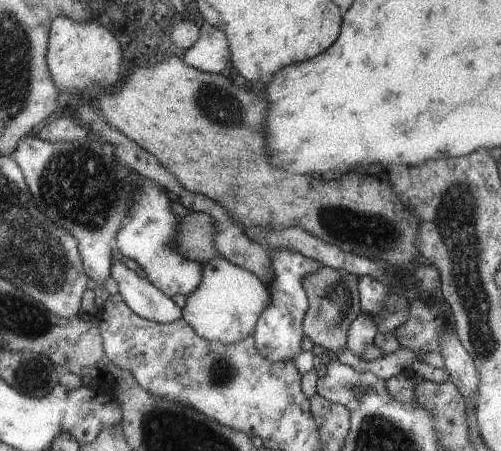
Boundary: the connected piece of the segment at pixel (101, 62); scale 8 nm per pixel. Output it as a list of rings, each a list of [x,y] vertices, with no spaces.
[[[54,18],[50,26],[49,53],[45,55],[49,63],[50,75],[62,92],[82,92],[86,84],[96,84],[106,89],[116,84],[120,70],[120,46],[108,28],[102,28],[94,20],[88,23],[70,18]]]

